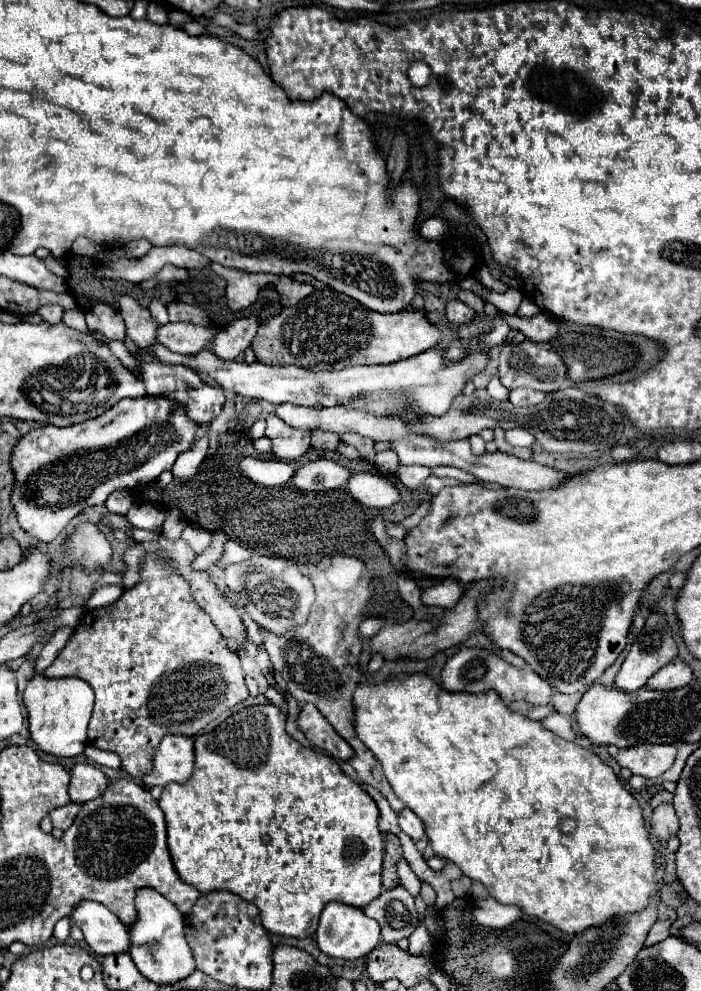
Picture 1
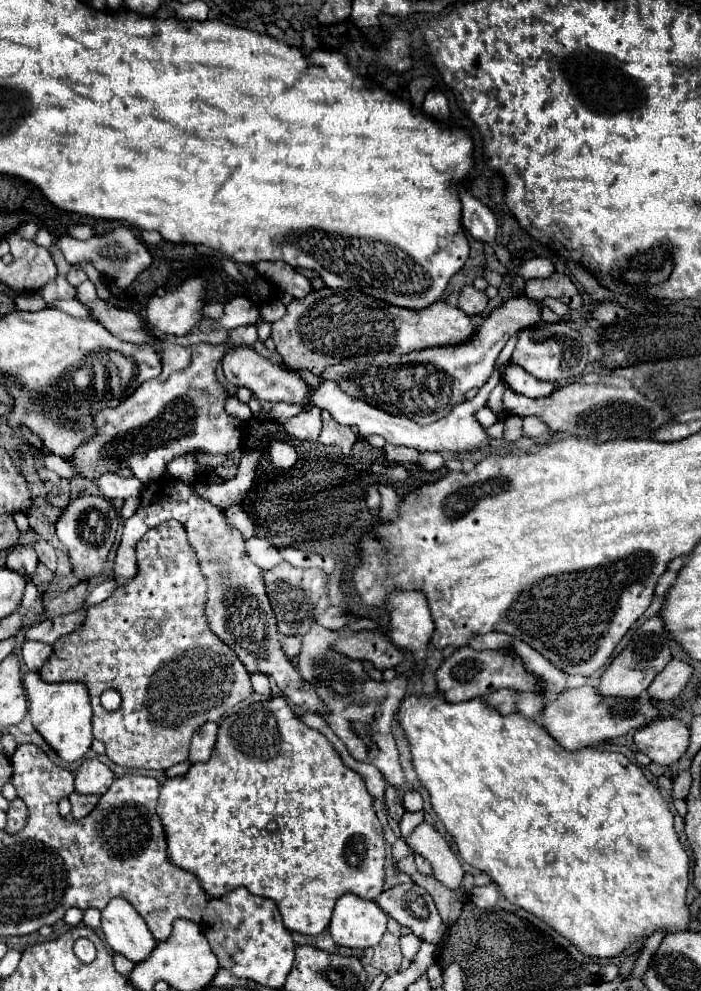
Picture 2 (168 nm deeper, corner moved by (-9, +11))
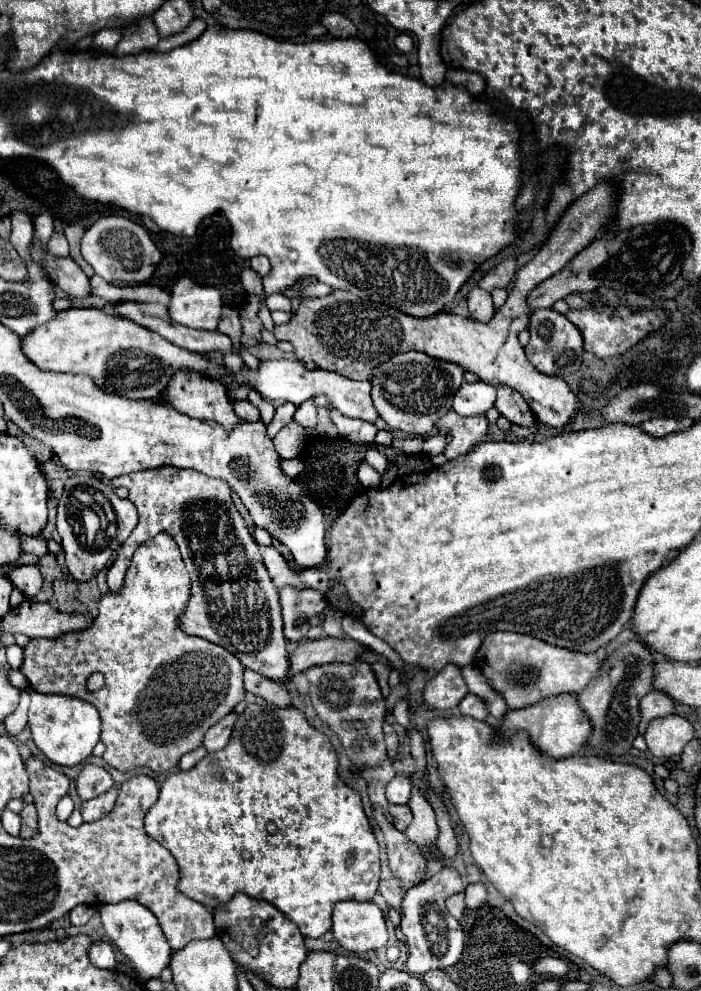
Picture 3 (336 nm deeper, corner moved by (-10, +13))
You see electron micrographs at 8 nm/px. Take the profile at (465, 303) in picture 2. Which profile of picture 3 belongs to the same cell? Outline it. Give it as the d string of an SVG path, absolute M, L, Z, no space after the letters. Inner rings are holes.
M472 287L468 293L468 309L472 319L476 321L490 321L490 317L494 315L494 305L492 305L492 297L488 291L480 289L480 287Z

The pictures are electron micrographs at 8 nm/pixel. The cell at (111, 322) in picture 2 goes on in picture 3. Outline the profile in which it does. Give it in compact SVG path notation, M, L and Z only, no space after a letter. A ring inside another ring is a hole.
M46 253L44 265L50 273L50 279L62 289L68 297L72 297L76 303L82 303L86 297L90 297L90 281L82 273L82 269L70 259L54 259Z

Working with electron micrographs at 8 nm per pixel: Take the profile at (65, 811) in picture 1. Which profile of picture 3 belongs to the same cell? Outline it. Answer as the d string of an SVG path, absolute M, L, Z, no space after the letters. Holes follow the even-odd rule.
M110 789L104 795L98 795L98 797L90 799L90 801L84 801L82 809L80 809L84 821L96 821L96 819L104 817L106 813L110 813L110 809L114 807L116 795L118 795L118 789Z

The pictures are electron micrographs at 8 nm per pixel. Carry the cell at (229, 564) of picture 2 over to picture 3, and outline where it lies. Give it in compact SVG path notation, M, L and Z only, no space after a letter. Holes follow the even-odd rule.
M158 467L118 477L112 483L128 487L128 499L138 509L138 525L108 569L110 591L122 587L136 547L160 531L170 531L192 579L192 597L186 613L182 613L182 629L228 649L246 669L274 683L286 683L290 679L290 655L282 633L278 587L268 577L258 545L234 507L226 481L210 479L192 469Z

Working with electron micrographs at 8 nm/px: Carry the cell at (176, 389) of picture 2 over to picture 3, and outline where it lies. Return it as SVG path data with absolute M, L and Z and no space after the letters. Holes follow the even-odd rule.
M178 369L168 385L166 391L162 395L160 401L166 401L166 405L172 405L176 411L186 413L188 417L194 419L202 419L202 421L216 421L218 425L222 425L226 431L232 431L238 423L242 423L244 419L240 419L234 409L232 409L232 401L228 399L226 387L220 381L212 381L210 375L200 373L200 371L192 371L192 369Z

